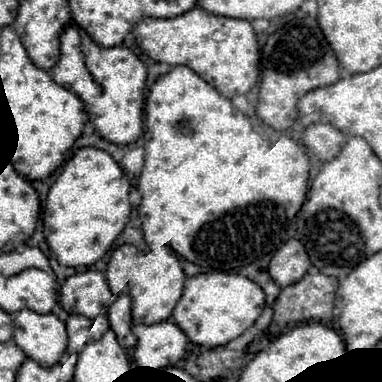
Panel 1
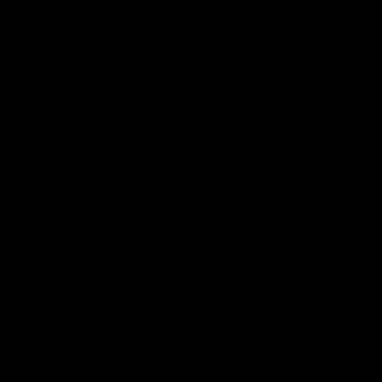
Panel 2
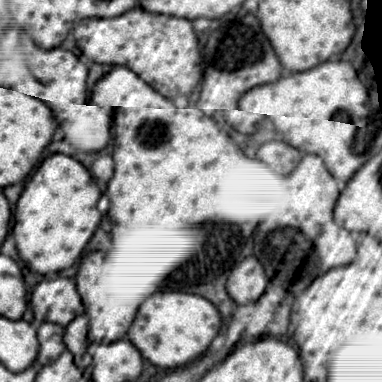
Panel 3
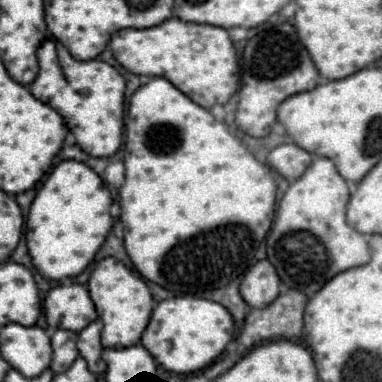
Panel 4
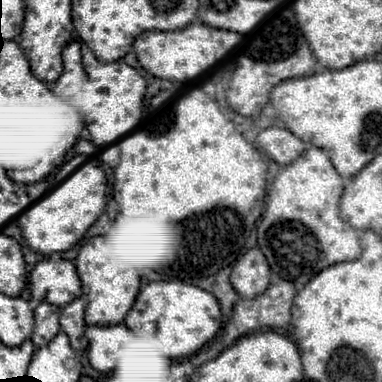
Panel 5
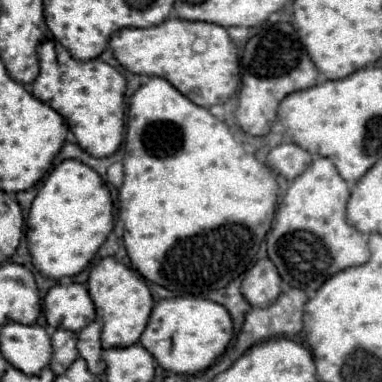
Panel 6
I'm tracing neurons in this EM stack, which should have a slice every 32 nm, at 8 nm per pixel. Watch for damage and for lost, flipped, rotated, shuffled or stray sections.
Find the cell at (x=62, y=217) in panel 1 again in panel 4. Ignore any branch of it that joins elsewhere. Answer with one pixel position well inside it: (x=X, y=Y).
(x=70, y=220)

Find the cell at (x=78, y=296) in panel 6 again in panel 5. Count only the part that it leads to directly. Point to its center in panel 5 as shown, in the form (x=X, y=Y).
(x=53, y=282)

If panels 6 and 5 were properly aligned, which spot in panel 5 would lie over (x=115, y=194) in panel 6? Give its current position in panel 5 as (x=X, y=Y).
(x=110, y=174)

